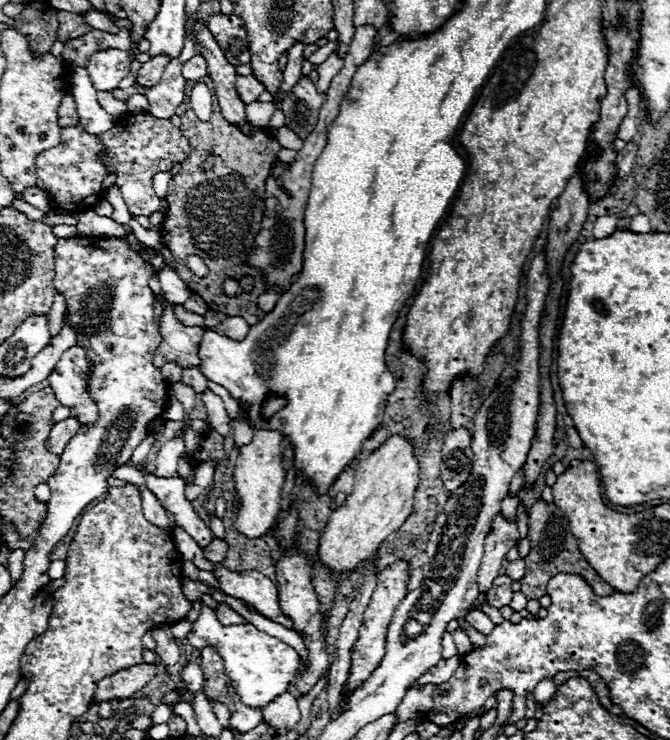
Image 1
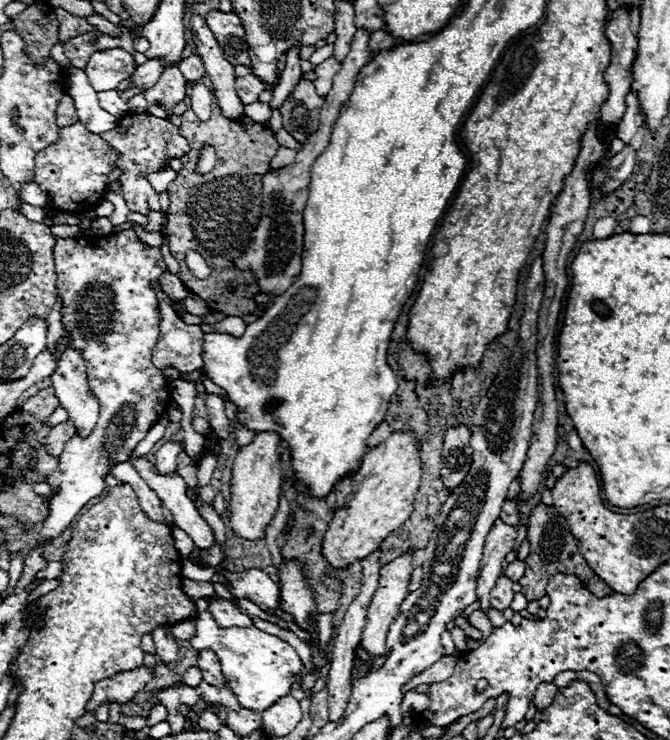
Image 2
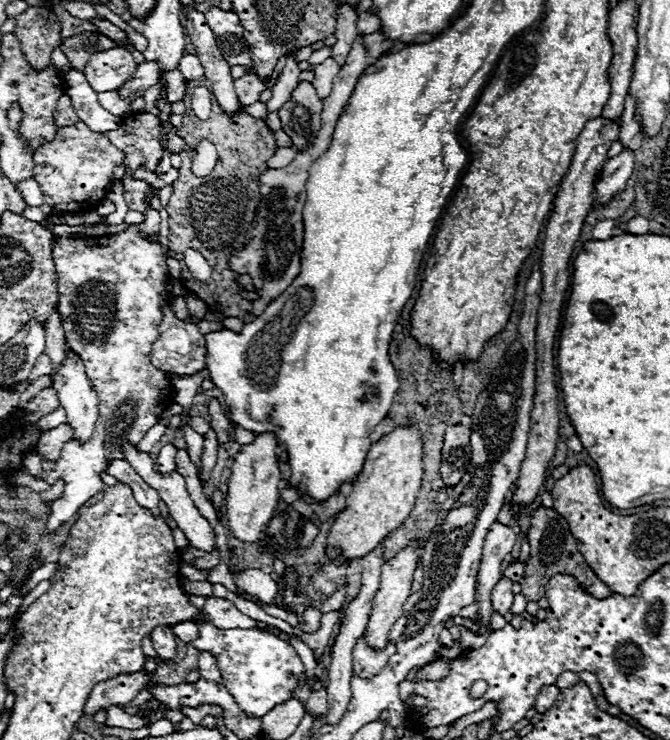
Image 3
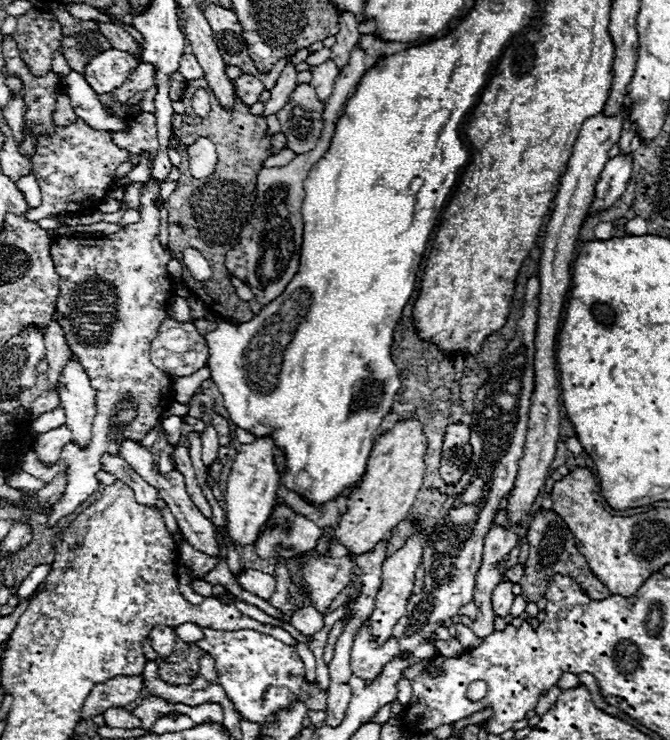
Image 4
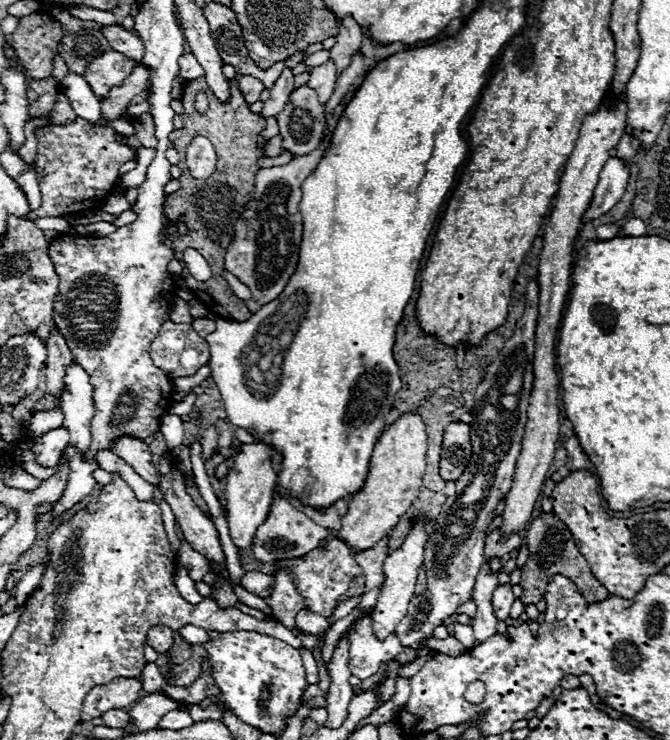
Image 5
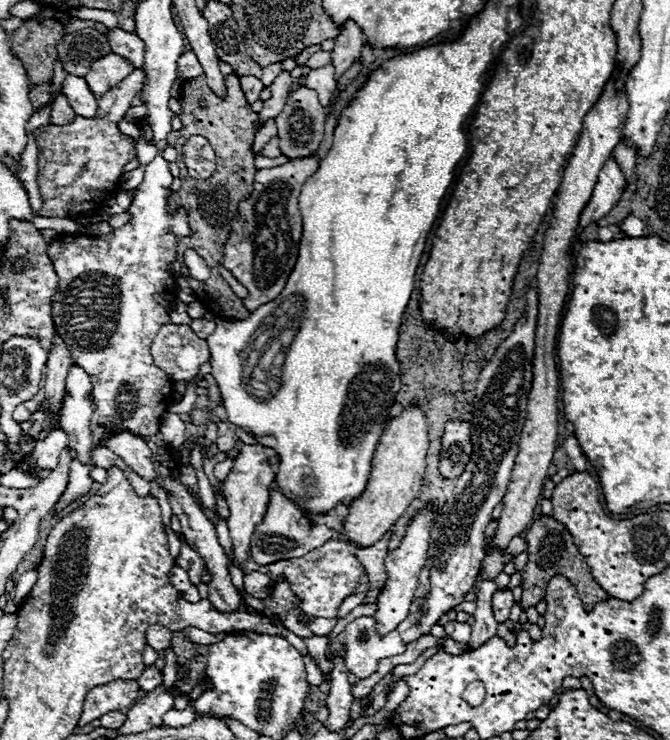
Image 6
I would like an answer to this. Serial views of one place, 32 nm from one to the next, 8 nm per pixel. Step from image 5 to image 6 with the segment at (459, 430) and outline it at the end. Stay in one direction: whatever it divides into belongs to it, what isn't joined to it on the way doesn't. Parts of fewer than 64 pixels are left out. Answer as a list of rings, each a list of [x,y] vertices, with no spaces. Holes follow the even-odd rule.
[[[452,420],[444,426],[442,452],[440,452],[440,474],[444,478],[458,478],[472,454],[470,444],[470,424],[462,420]]]

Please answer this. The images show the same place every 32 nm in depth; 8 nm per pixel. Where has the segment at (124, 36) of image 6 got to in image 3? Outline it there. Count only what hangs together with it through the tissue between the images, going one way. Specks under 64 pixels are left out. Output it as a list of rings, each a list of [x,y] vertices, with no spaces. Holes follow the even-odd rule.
[[[90,18],[90,22],[98,26],[98,32],[106,34],[108,38],[112,38],[112,40],[116,40],[116,42],[122,42],[124,36],[126,36],[118,26],[114,26],[112,22],[106,22],[104,18]]]

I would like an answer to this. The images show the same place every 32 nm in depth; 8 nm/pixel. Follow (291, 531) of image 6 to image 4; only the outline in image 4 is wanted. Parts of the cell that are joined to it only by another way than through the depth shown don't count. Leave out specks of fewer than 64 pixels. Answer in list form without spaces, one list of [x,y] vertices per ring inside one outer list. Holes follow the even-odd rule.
[[[278,504],[276,510],[272,512],[272,518],[270,522],[266,524],[266,528],[262,530],[260,538],[256,540],[256,552],[262,556],[262,558],[278,558],[278,556],[294,556],[298,552],[306,552],[310,548],[316,546],[316,540],[322,536],[322,528],[316,526],[312,520],[308,520],[306,516],[302,514],[296,514],[288,504]],[[276,520],[280,522],[280,528],[278,530],[270,530],[270,522]]]

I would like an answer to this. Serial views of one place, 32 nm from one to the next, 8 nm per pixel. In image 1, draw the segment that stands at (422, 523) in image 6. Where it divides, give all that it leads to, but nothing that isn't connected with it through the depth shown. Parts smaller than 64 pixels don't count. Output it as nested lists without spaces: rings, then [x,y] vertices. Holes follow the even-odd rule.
[[[398,560],[394,562],[392,566],[388,566],[386,570],[382,570],[378,574],[378,586],[372,594],[372,600],[370,600],[370,606],[366,608],[366,618],[364,618],[364,624],[362,624],[362,630],[358,632],[358,642],[354,644],[354,650],[352,650],[352,662],[350,662],[350,682],[346,682],[346,702],[342,704],[342,712],[348,710],[348,700],[350,696],[354,694],[354,690],[366,682],[366,678],[370,678],[370,674],[380,666],[382,658],[384,658],[384,644],[386,644],[386,632],[388,632],[388,626],[392,622],[392,616],[394,616],[394,610],[396,606],[402,602],[402,598],[406,596],[408,588],[406,588],[406,582],[410,578],[410,568],[404,560]]]

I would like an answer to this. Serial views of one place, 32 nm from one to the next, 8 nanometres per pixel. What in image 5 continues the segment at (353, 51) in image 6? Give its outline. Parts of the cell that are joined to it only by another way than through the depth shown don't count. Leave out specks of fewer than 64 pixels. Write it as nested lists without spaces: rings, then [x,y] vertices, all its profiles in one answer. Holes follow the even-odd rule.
[[[344,16],[340,20],[340,32],[336,36],[336,44],[330,50],[330,58],[336,64],[338,74],[350,64],[350,58],[354,52],[360,50],[362,44],[362,30],[358,26],[358,22],[352,16]]]

